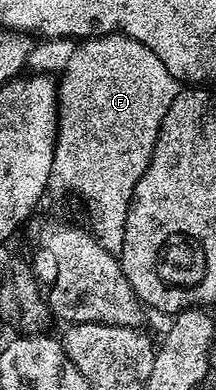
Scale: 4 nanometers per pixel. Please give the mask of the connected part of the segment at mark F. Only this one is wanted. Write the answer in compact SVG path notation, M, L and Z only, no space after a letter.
M117 32L75 44L74 54L61 72L57 87L58 134L50 172L53 188L67 189L86 201L94 216L94 237L108 252L121 254L123 227L134 188L152 159L160 123L164 123L164 115L180 91L180 82L160 59L156 59L156 55L152 55L152 51L148 51L148 47L144 47L144 43Z

